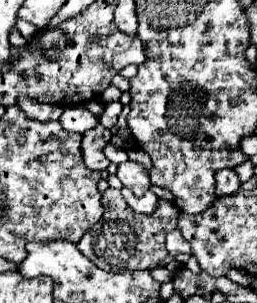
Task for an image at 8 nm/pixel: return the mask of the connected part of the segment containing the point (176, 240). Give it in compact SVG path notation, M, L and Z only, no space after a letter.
M175 229L166 235L165 246L168 250L168 256L166 257L166 260L164 260L164 266L166 266L168 262L174 260L174 257L179 253L191 254L190 243L185 240L178 229Z

